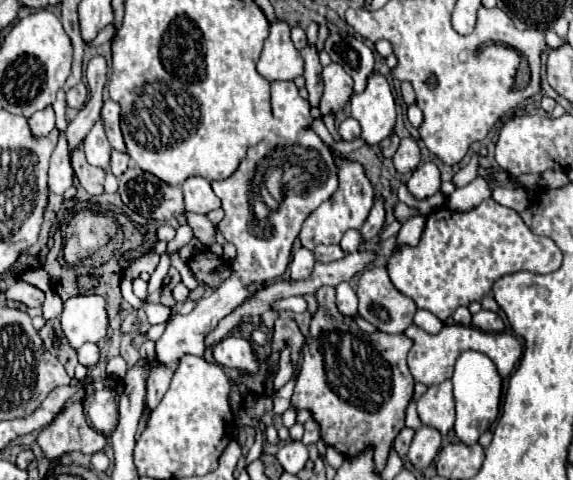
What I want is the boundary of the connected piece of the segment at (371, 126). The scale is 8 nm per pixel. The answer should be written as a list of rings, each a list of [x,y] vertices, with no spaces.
[[[373,72],[365,92],[351,96],[351,116],[361,124],[361,138],[369,146],[379,146],[395,128],[395,100],[389,82]]]

